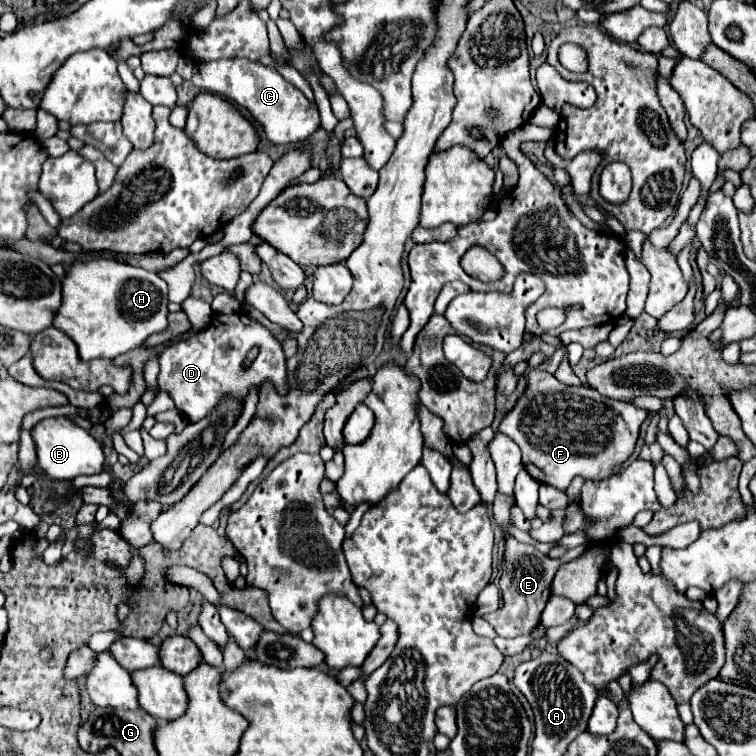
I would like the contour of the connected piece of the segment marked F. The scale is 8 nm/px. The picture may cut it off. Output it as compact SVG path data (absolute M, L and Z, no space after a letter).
M529 368L525 372L525 380L525 392L521 394L513 410L505 414L505 418L499 424L499 430L517 442L517 446L523 452L523 466L537 482L555 486L559 490L567 490L569 482L575 476L593 480L611 478L615 466L623 464L633 454L639 436L639 426L645 422L647 410L637 408L629 402L605 398L597 390L587 386L561 384L553 374L535 368Z

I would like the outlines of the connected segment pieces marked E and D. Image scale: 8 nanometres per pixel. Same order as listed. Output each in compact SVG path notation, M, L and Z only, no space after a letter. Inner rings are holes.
M497 492L493 501L493 520L497 522L497 526L503 530L505 534L505 554L503 554L503 576L499 580L499 588L501 588L501 598L503 598L503 608L495 610L491 614L485 614L483 618L489 620L489 624L495 628L497 636L503 638L517 638L523 634L531 634L539 622L541 622L541 612L547 604L547 598L551 596L551 580L557 572L557 568L565 562L575 560L577 556L583 554L583 548L573 548L567 550L567 554L563 554L559 560L551 560L549 556L541 554L535 546L531 544L523 544L519 542L509 530L507 526L513 526L513 518L511 518L511 510L515 506L515 498Z
M233 312L233 314L213 314L211 324L197 332L195 336L187 338L187 340L179 341L177 346L167 348L161 356L159 356L159 364L161 364L161 372L159 372L159 388L169 390L177 410L189 420L189 422L199 422L203 418L207 418L221 402L225 402L225 398L233 398L235 402L243 404L249 396L249 388L251 386L263 386L265 382L271 382L273 388L285 396L289 392L289 384L287 384L287 362L281 350L281 344L271 336L271 332L255 318L251 318L245 312ZM254 346L259 346L261 352L257 356L257 360L253 362L253 366L249 370L241 370L241 362L243 356Z

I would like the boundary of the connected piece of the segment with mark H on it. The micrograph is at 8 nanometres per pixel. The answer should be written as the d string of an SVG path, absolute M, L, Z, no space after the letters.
M89 260L89 262L75 262L67 268L63 284L63 302L55 310L53 326L61 332L65 332L77 346L81 360L111 360L119 354L125 354L137 346L143 344L143 340L153 334L161 332L167 326L167 282L145 268L121 264L115 260Z

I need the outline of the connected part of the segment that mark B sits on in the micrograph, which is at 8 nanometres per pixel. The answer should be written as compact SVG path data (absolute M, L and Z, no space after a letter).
M65 416L45 418L31 428L31 436L37 450L37 466L43 472L43 476L51 480L73 480L81 474L103 472L103 452L99 442L73 420Z

